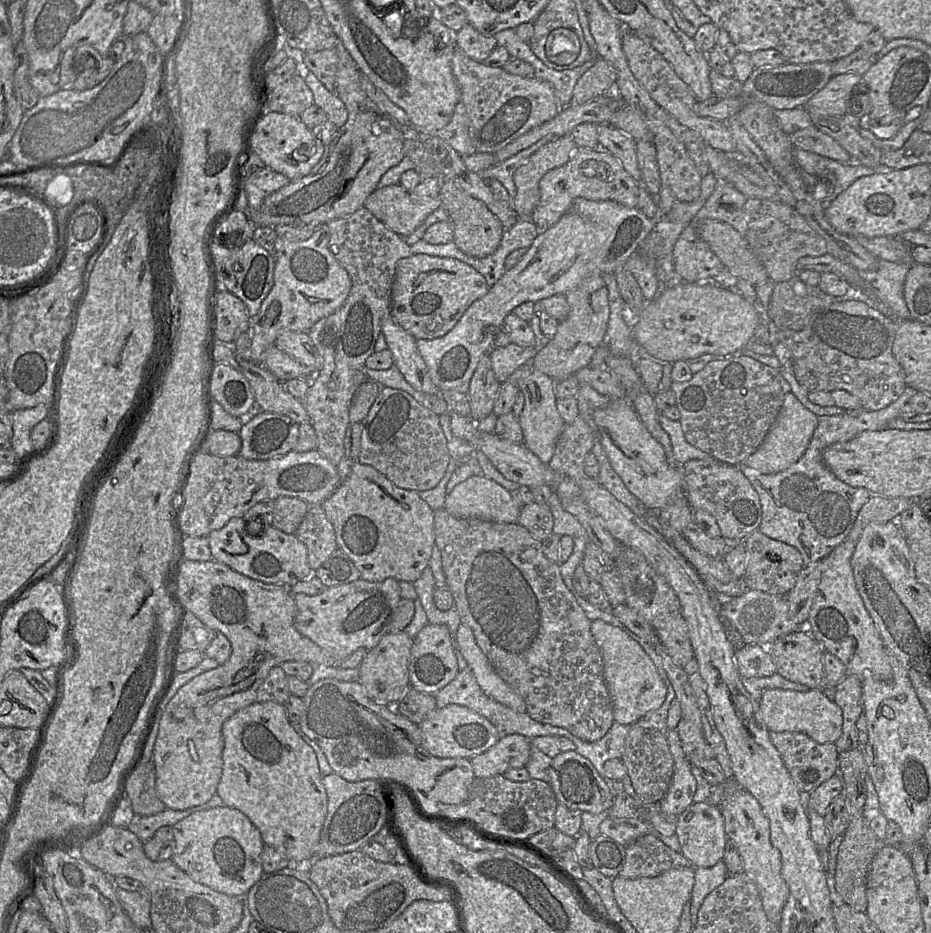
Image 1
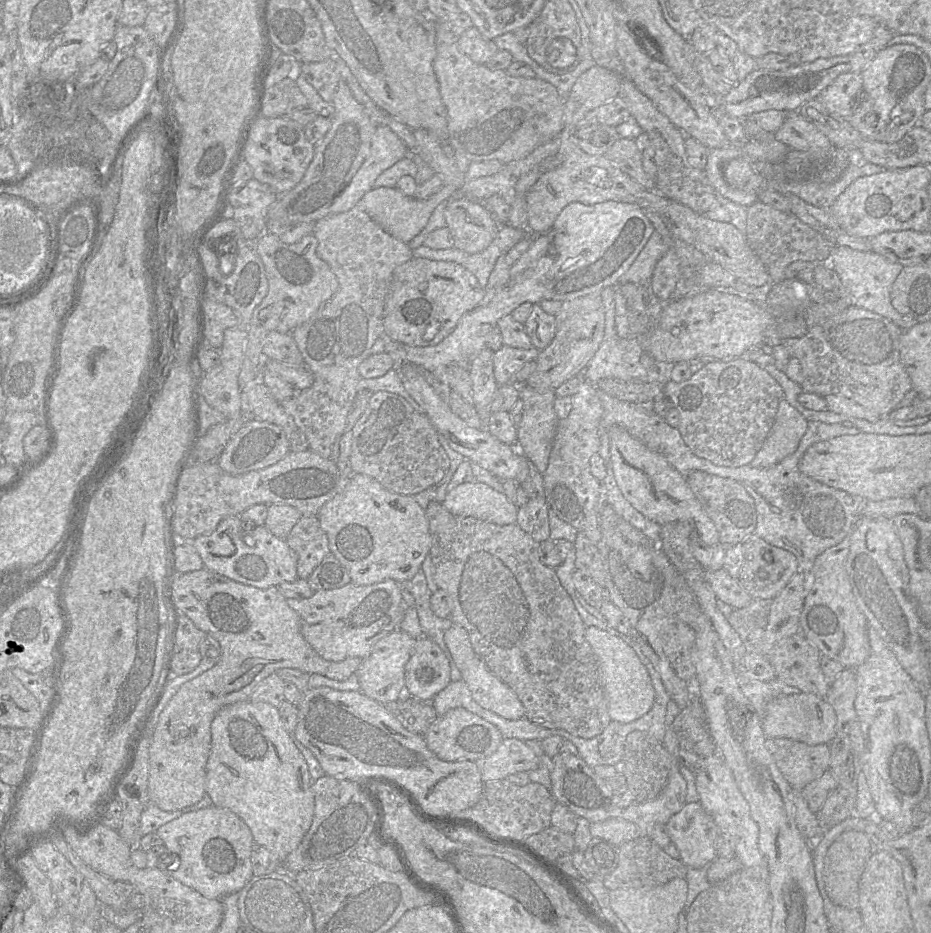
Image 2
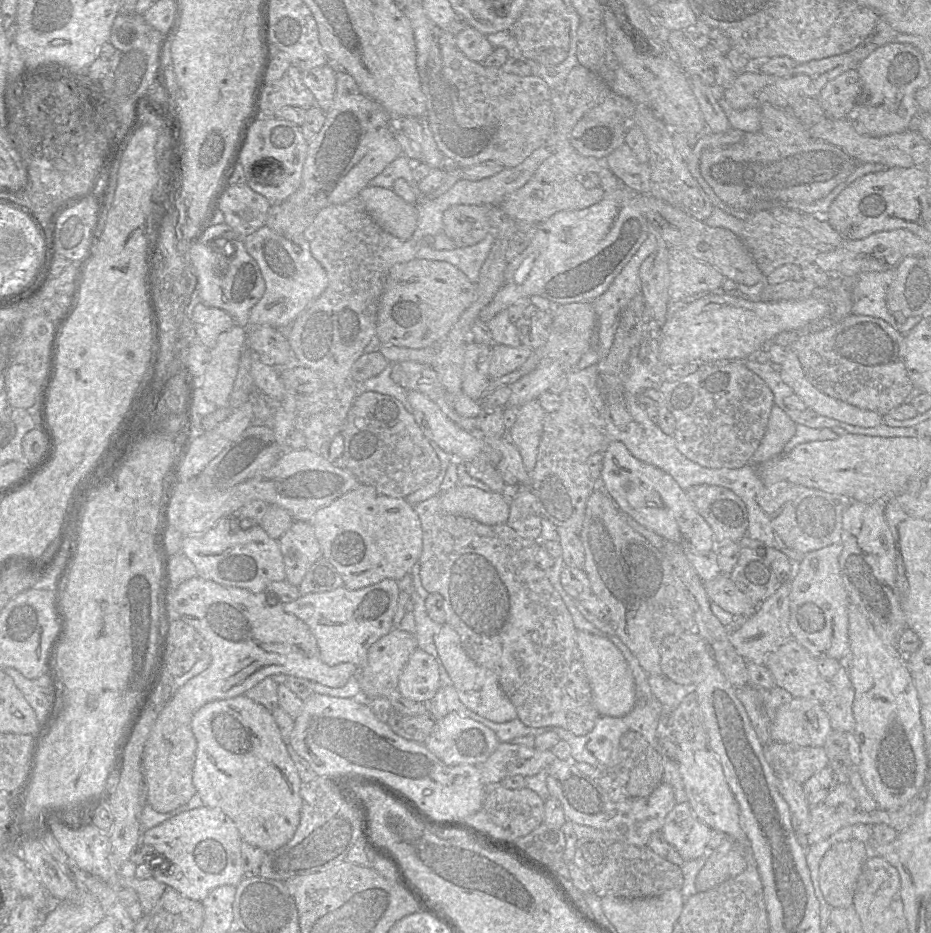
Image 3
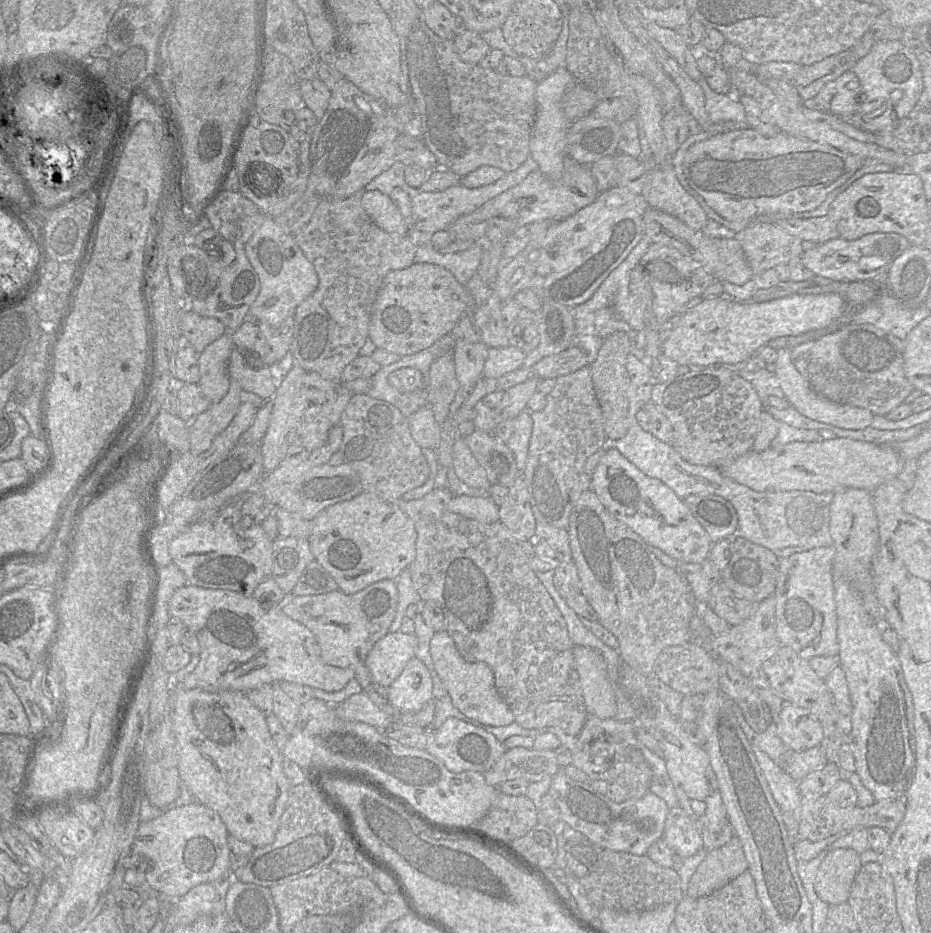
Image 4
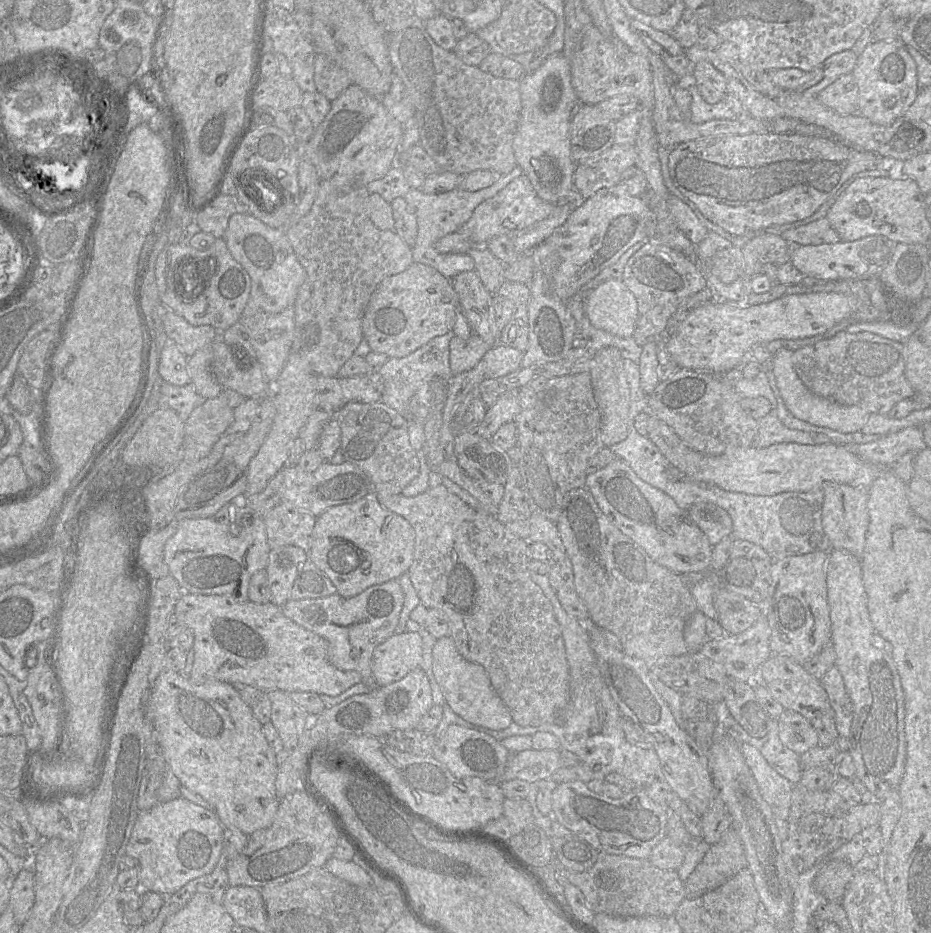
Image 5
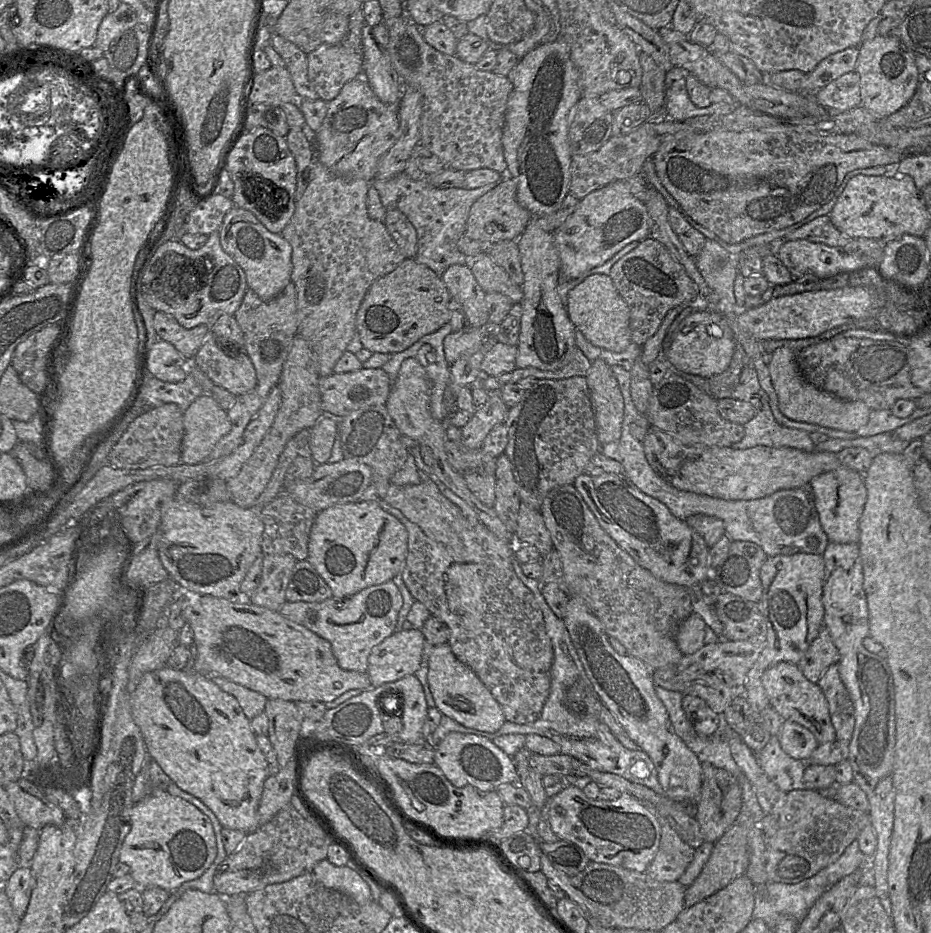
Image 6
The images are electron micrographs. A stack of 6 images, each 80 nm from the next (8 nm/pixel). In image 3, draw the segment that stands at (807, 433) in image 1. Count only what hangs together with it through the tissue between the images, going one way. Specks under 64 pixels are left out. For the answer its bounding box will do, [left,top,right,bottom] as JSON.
[752,405,797,465]

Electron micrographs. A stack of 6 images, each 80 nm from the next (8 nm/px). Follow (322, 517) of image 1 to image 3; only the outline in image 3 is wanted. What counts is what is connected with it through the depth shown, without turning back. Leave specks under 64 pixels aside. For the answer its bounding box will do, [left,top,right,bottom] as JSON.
[278,521,323,586]

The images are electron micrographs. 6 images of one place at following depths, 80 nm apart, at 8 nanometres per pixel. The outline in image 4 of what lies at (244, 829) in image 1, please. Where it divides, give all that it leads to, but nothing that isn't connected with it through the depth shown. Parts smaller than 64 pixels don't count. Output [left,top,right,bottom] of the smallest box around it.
[131,802,230,899]

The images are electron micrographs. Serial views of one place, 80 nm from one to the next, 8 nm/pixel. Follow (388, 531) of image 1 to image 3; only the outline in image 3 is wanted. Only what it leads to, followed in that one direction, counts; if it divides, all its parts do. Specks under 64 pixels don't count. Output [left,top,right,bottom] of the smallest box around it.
[311,484,422,590]

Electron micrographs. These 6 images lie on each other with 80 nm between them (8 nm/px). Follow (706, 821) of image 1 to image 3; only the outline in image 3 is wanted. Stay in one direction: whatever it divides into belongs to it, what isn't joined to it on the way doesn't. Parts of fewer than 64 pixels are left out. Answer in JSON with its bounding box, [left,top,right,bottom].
[661,802,712,861]

